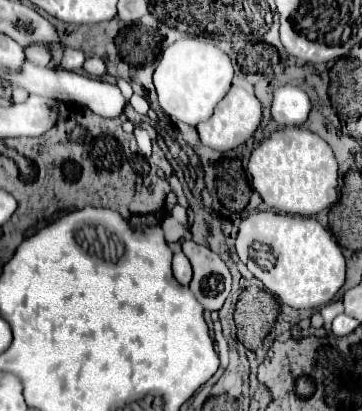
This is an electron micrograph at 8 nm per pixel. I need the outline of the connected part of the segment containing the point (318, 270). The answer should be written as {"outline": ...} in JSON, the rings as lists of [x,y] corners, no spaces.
{"outline":[[[262,210],[240,222],[236,254],[282,304],[292,308],[320,308],[334,298],[346,276],[346,260],[332,234],[314,218]]]}

